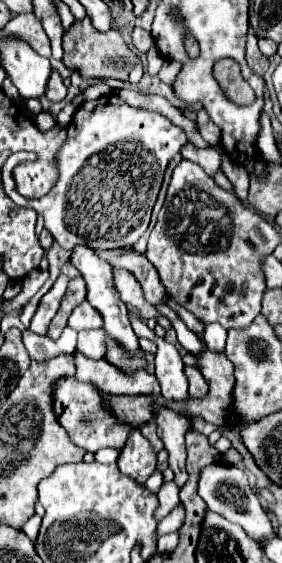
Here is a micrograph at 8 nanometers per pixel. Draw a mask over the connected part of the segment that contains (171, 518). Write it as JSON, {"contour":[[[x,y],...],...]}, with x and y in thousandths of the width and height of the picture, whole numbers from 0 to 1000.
{"contour":[[[628,895],[628,899],[585,917],[585,924],[564,927],[564,934],[557,934],[557,954],[578,952],[578,948],[592,948],[592,945],[628,945],[628,941],[642,938],[642,931],[649,931],[649,899]]]}

